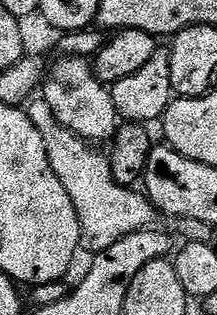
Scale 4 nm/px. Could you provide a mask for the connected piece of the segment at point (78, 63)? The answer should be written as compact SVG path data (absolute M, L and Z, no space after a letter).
M83 58L60 59L57 67L50 69L43 83L43 99L51 106L51 112L59 124L88 144L112 143L117 134L119 115L112 93L103 87L94 67Z

